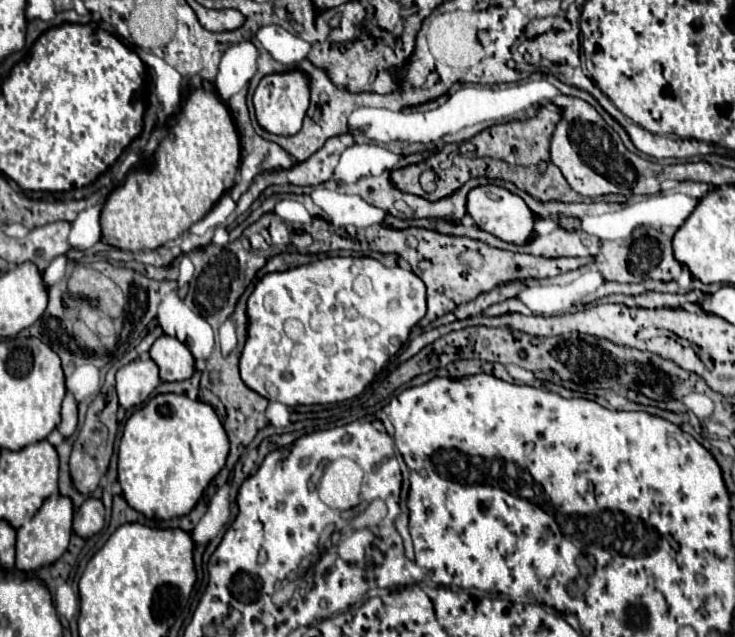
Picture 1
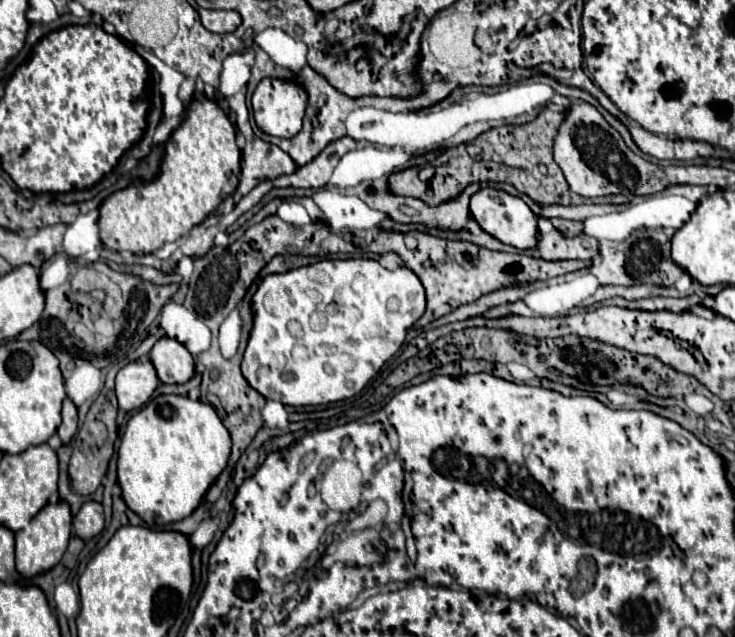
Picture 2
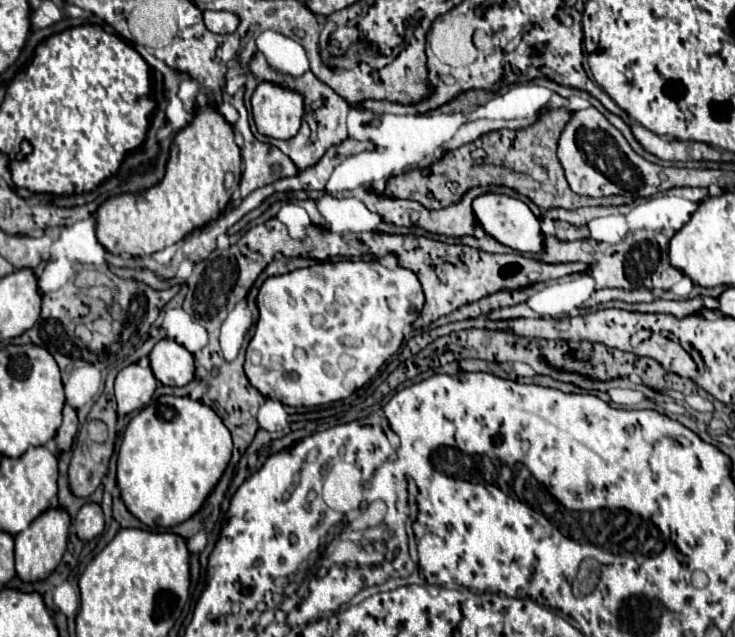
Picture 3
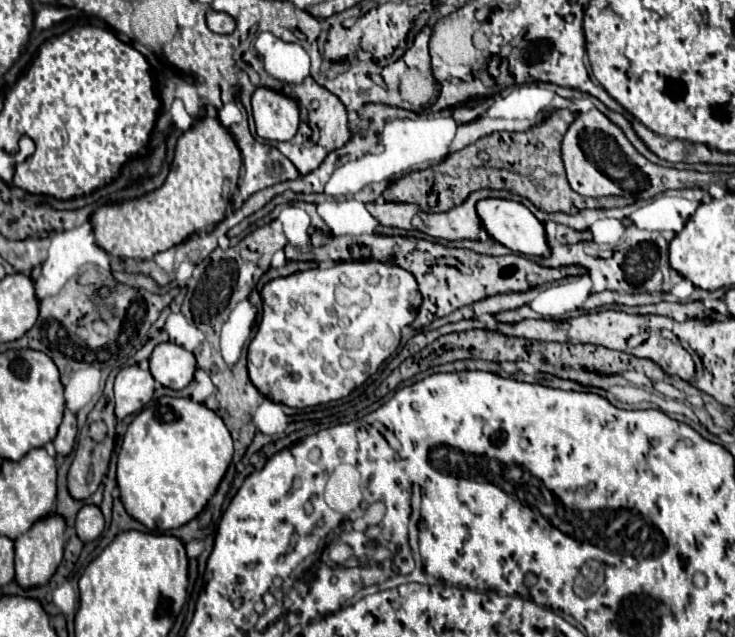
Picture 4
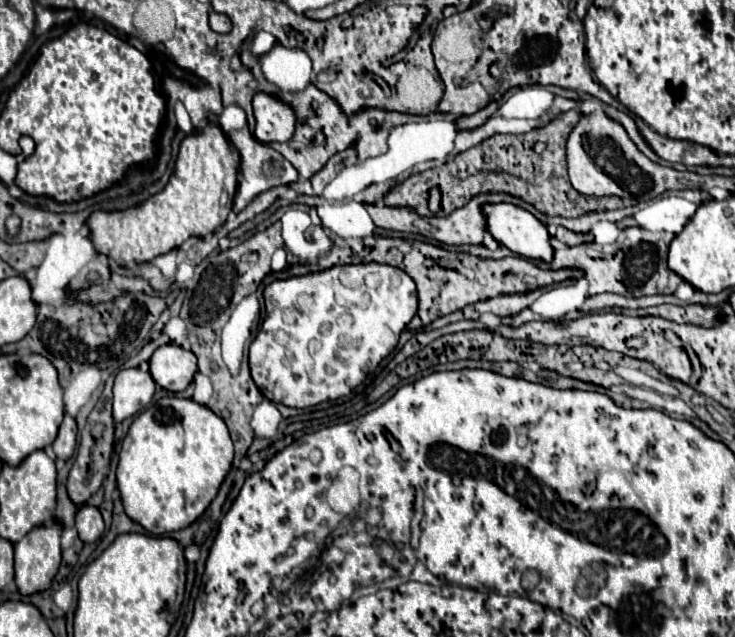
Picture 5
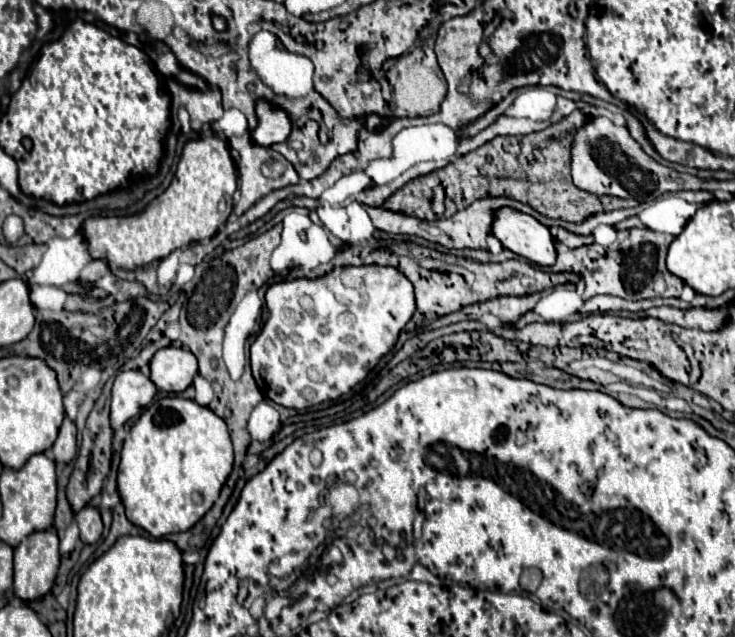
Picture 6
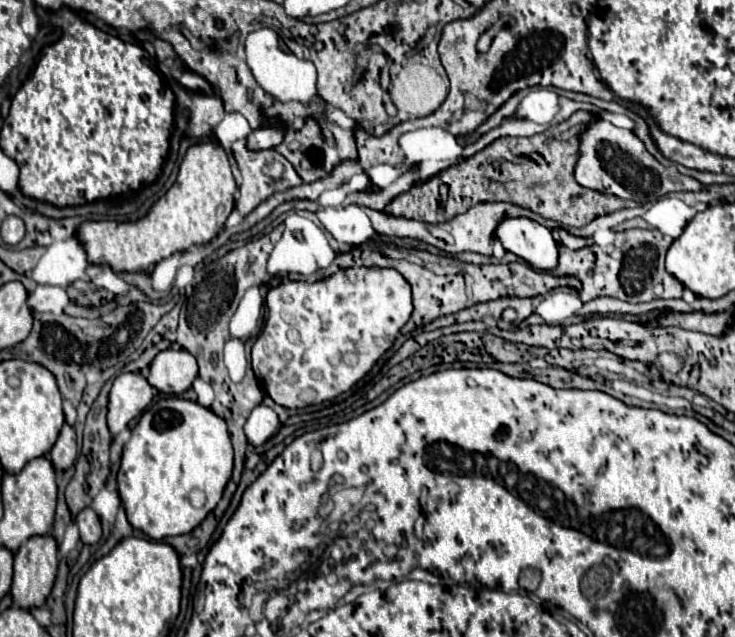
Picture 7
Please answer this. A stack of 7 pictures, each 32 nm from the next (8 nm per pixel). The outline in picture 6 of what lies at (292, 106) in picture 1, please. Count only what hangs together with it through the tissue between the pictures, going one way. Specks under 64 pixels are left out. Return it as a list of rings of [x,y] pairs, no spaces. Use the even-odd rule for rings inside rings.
[[[266,98],[256,100],[256,116],[258,126],[252,132],[252,140],[260,146],[270,146],[274,142],[286,142],[286,136],[290,136],[290,116],[278,108],[278,104],[272,104]]]

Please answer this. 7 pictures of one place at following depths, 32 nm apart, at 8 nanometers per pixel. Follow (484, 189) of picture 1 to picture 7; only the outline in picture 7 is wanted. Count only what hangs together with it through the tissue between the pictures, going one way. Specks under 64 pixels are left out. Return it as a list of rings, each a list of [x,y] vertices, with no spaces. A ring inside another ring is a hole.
[[[504,216],[496,226],[496,238],[508,252],[524,258],[532,268],[552,270],[558,262],[558,244],[552,232],[526,216]]]

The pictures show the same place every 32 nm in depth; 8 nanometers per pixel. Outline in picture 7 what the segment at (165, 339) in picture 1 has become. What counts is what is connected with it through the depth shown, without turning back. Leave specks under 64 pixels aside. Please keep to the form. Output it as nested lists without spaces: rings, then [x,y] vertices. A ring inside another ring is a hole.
[[[162,350],[150,364],[148,382],[166,394],[182,394],[198,376],[198,364],[186,350]]]

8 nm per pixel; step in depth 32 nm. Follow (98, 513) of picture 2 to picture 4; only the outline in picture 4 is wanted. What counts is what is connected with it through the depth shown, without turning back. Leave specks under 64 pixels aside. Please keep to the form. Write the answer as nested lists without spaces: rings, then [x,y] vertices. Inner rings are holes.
[[[84,504],[76,516],[74,528],[82,542],[90,542],[90,540],[98,538],[104,530],[104,516],[102,516],[100,508],[94,504]]]

